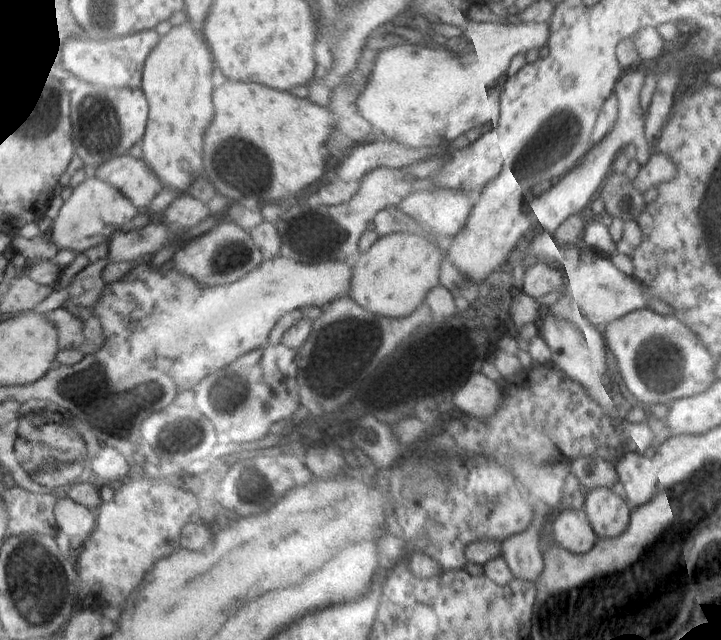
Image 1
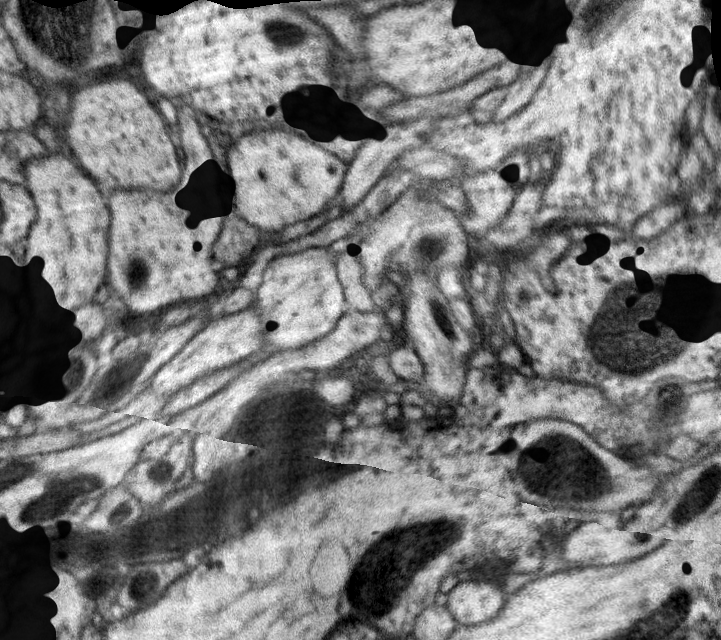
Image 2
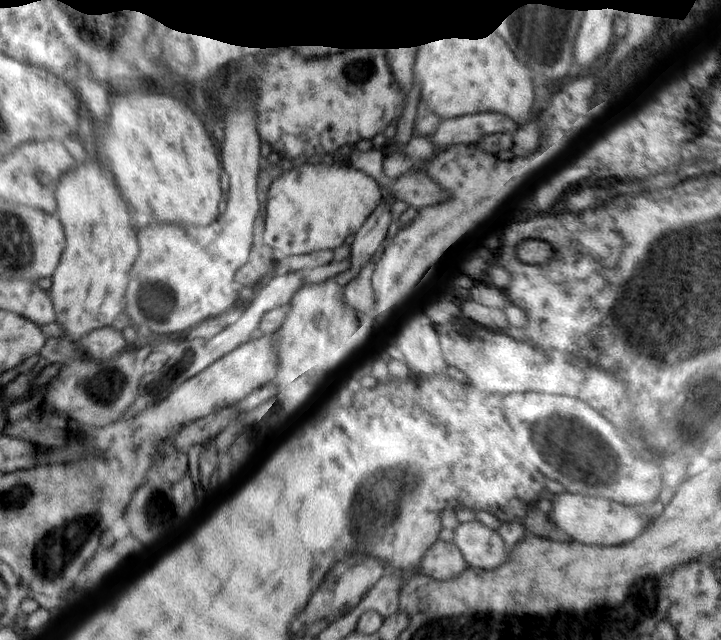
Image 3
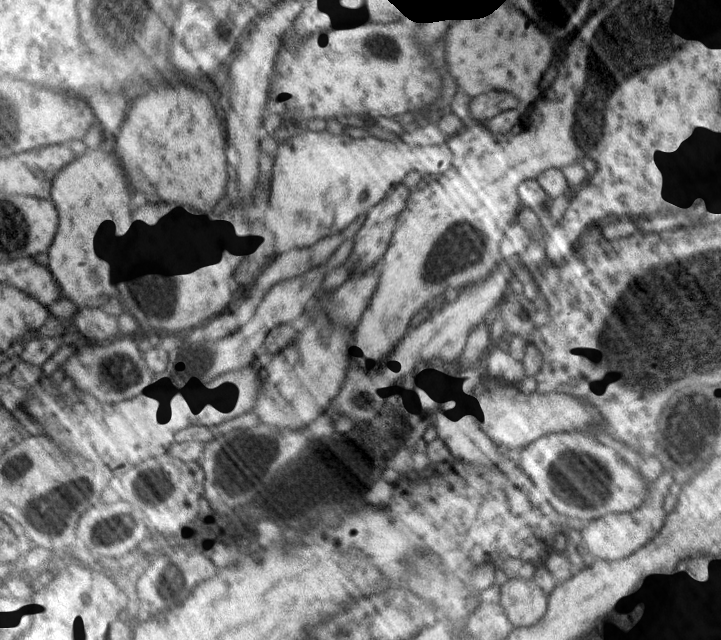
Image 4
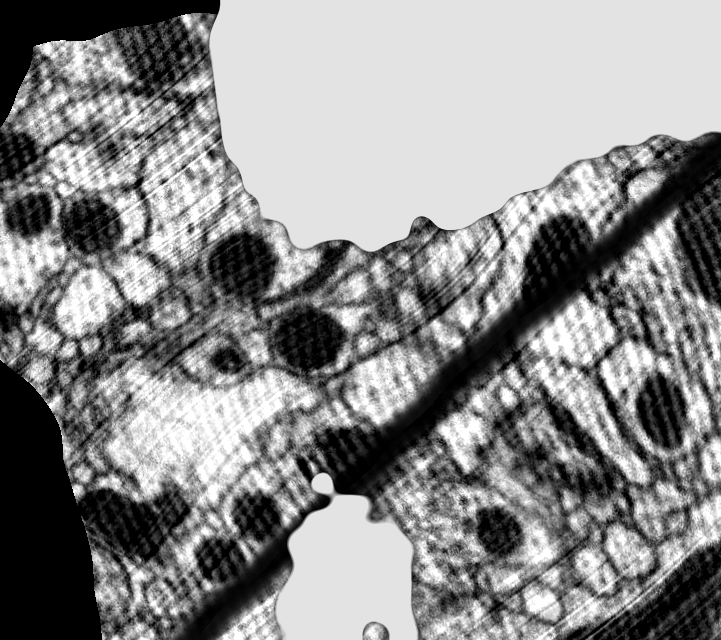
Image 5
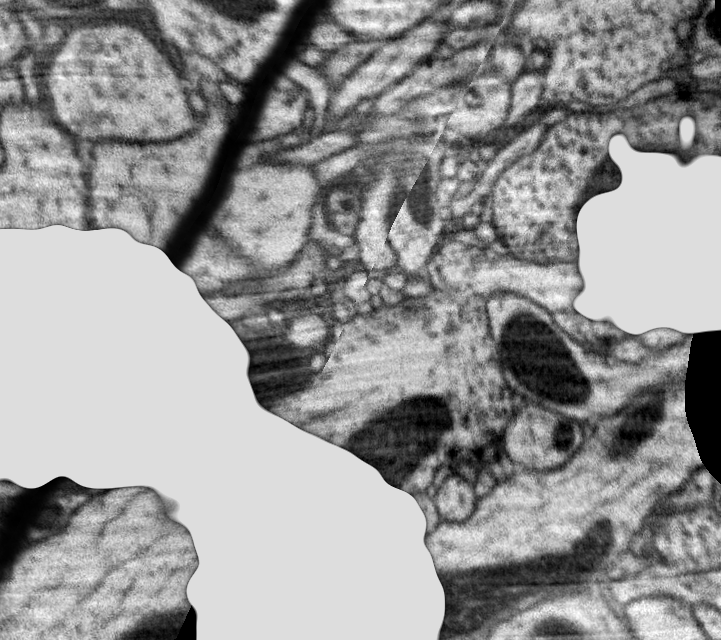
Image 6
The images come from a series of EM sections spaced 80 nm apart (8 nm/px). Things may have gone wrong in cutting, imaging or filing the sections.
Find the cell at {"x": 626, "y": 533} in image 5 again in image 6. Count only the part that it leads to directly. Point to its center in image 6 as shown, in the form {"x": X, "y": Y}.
{"x": 454, "y": 501}

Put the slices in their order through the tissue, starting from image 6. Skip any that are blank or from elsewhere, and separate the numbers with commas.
6, 2, 3, 4, 1, 5

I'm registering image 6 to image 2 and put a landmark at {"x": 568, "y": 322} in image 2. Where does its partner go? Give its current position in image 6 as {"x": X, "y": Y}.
{"x": 548, "y": 198}

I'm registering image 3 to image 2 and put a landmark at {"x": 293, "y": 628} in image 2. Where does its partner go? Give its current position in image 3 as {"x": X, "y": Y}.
{"x": 281, "y": 599}

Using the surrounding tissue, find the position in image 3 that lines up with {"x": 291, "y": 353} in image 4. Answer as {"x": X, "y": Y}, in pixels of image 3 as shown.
{"x": 289, "y": 334}

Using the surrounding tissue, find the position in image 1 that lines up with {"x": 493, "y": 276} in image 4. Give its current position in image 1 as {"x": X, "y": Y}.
{"x": 595, "y": 158}

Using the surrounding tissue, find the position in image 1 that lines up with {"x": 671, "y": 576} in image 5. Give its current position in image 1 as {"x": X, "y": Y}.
{"x": 648, "y": 535}

